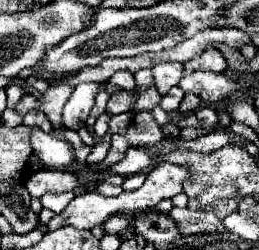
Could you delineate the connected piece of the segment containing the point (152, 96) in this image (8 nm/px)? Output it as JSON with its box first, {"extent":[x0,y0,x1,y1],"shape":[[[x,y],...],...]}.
{"extent":[131,86,161,110],"shape":[[[151,86],[147,90],[139,90],[139,94],[137,94],[131,110],[135,110],[135,108],[139,108],[139,110],[151,110],[153,106],[159,104],[159,100],[161,100],[161,94],[157,92],[155,86]]]}

